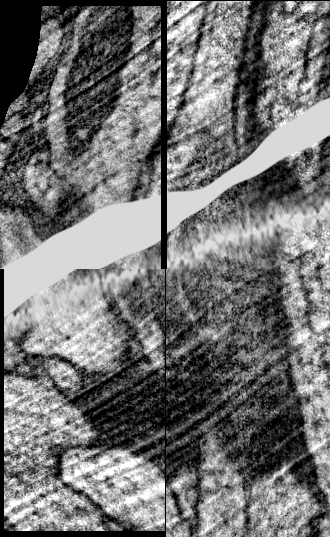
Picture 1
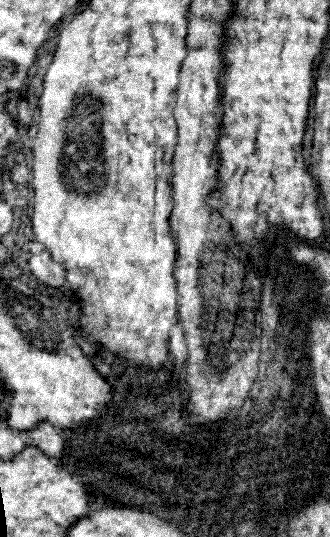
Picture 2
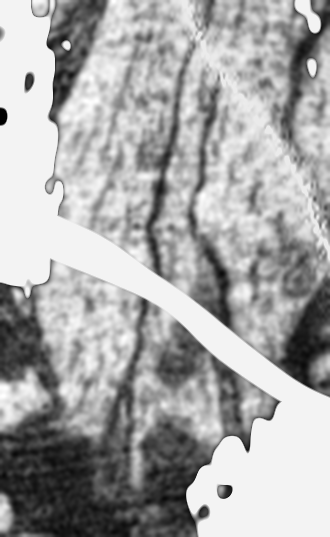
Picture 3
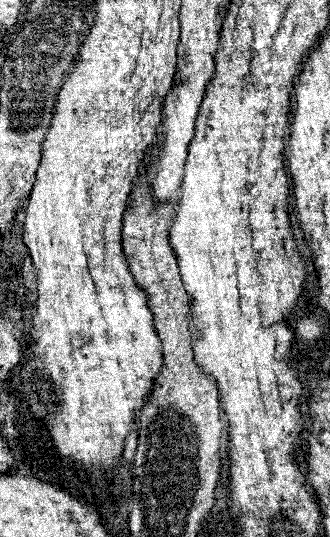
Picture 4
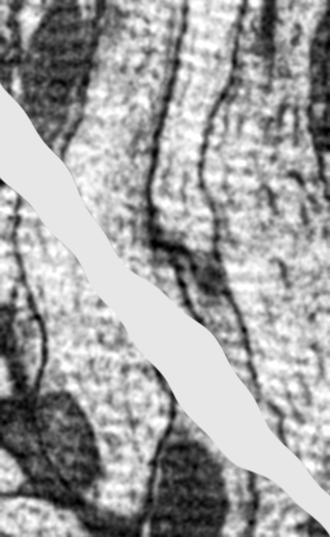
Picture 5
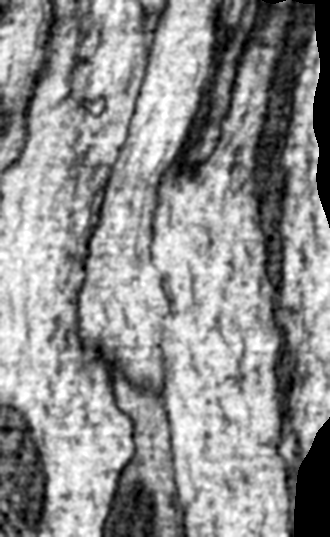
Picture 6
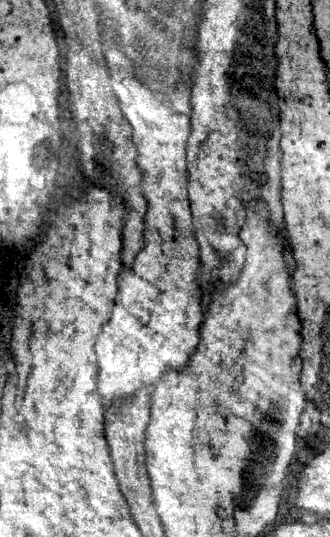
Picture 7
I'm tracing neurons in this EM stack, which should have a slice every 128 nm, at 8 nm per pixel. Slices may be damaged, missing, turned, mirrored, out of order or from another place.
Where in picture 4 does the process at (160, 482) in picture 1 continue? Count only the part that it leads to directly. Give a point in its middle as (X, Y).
(34, 515)

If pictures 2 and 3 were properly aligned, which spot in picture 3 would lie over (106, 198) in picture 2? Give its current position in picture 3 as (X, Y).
(100, 188)

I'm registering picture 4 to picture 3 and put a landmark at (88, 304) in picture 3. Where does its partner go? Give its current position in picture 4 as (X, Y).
(91, 281)

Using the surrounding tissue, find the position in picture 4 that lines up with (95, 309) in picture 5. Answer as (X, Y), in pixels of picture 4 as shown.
(81, 282)

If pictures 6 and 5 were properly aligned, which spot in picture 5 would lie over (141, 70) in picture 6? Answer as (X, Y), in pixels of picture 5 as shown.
(183, 21)

